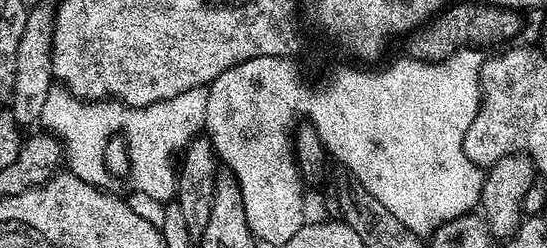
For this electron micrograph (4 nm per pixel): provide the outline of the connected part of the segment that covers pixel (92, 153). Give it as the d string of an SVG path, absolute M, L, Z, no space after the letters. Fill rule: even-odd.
M201 85L172 99L132 109L120 101L109 99L83 101L61 87L54 87L45 100L40 125L45 132L54 134L61 141L69 172L84 183L99 187L108 181L104 159L106 142L120 135L126 142L130 160L128 181L131 181L131 186L165 203L176 193L176 165L170 160L173 157L175 160L176 154L203 132L208 93L207 86Z

